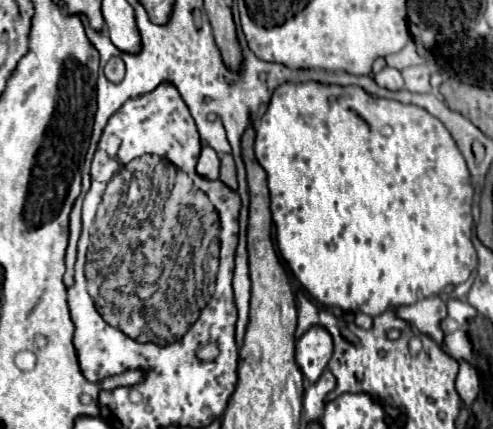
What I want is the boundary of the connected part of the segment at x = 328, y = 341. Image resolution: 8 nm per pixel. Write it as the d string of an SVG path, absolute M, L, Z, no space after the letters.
M312 327L296 343L296 363L308 383L316 383L332 357L332 337L322 327Z

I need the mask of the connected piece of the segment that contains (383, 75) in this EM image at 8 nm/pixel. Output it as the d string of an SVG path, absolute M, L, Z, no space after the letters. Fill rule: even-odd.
M384 67L380 73L374 75L374 79L376 79L376 83L380 87L386 87L390 91L398 91L398 89L404 87L404 81L402 81L400 71L398 69L392 69L392 67Z

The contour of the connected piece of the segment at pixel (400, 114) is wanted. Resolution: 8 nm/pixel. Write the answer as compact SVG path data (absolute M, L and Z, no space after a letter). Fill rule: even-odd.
M318 81L306 83L282 83L274 89L268 111L260 119L260 129L256 131L256 159L268 173L268 189L272 197L272 217L276 225L276 241L280 255L302 283L309 295L324 307L340 307L362 311L366 315L380 315L388 307L410 305L420 297L432 297L442 293L446 285L464 283L470 273L476 269L476 251L470 241L472 237L472 195L474 189L470 185L470 173L466 161L452 139L450 131L428 111L416 105L404 105L394 99L382 99L368 95L362 87L340 87L340 85L324 85ZM348 93L348 97L340 97L336 103L328 103L328 95Z

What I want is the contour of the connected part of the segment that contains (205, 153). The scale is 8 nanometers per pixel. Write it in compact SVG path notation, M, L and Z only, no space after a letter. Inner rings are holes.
M204 147L198 157L196 173L206 179L218 179L218 169L220 169L220 161L218 161L216 151L212 147Z

